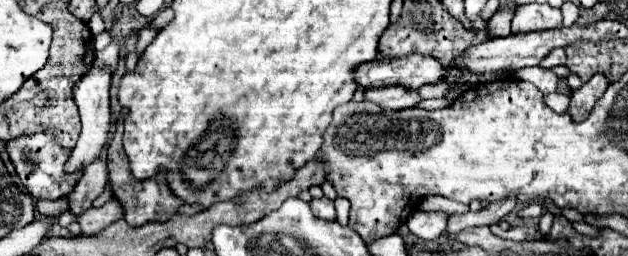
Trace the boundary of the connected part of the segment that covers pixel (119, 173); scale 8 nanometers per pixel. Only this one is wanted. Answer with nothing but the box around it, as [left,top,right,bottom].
[108,114,182,228]

